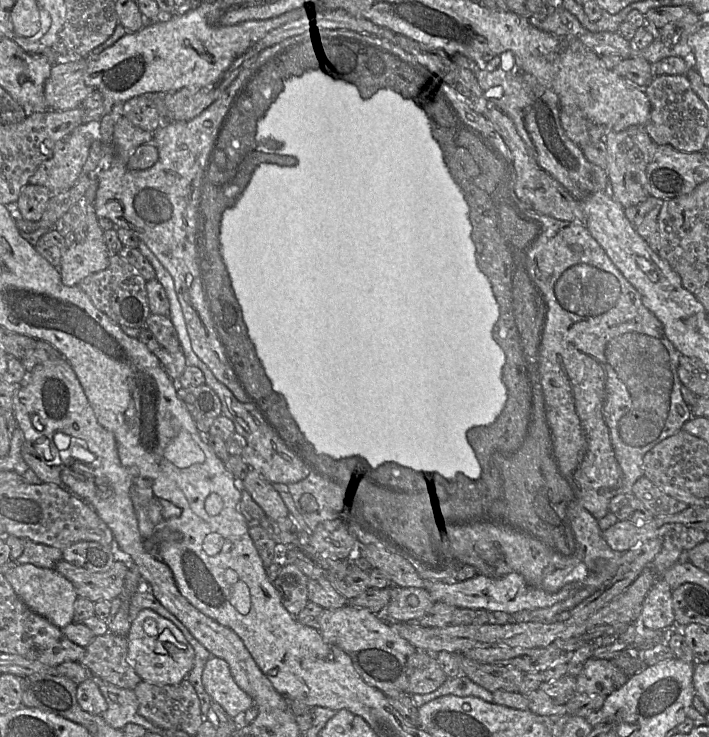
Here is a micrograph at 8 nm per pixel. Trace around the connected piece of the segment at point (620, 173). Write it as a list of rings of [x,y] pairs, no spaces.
[[[631,126],[622,131],[608,130],[605,135],[607,148],[607,175],[611,186],[611,196],[625,209],[646,200],[650,194],[646,168],[656,150],[644,126]]]

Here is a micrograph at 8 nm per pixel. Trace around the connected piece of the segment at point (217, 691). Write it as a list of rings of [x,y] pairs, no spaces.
[[[210,655],[202,672],[206,693],[231,719],[237,720],[253,705],[252,699],[234,681],[228,664]]]

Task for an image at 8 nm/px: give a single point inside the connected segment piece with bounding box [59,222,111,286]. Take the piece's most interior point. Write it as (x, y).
(83, 259)

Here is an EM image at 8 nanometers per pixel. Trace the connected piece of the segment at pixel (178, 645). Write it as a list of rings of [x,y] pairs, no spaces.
[[[151,609],[141,610],[126,635],[127,661],[139,677],[156,685],[177,684],[193,667],[194,651],[182,632],[168,619]]]

